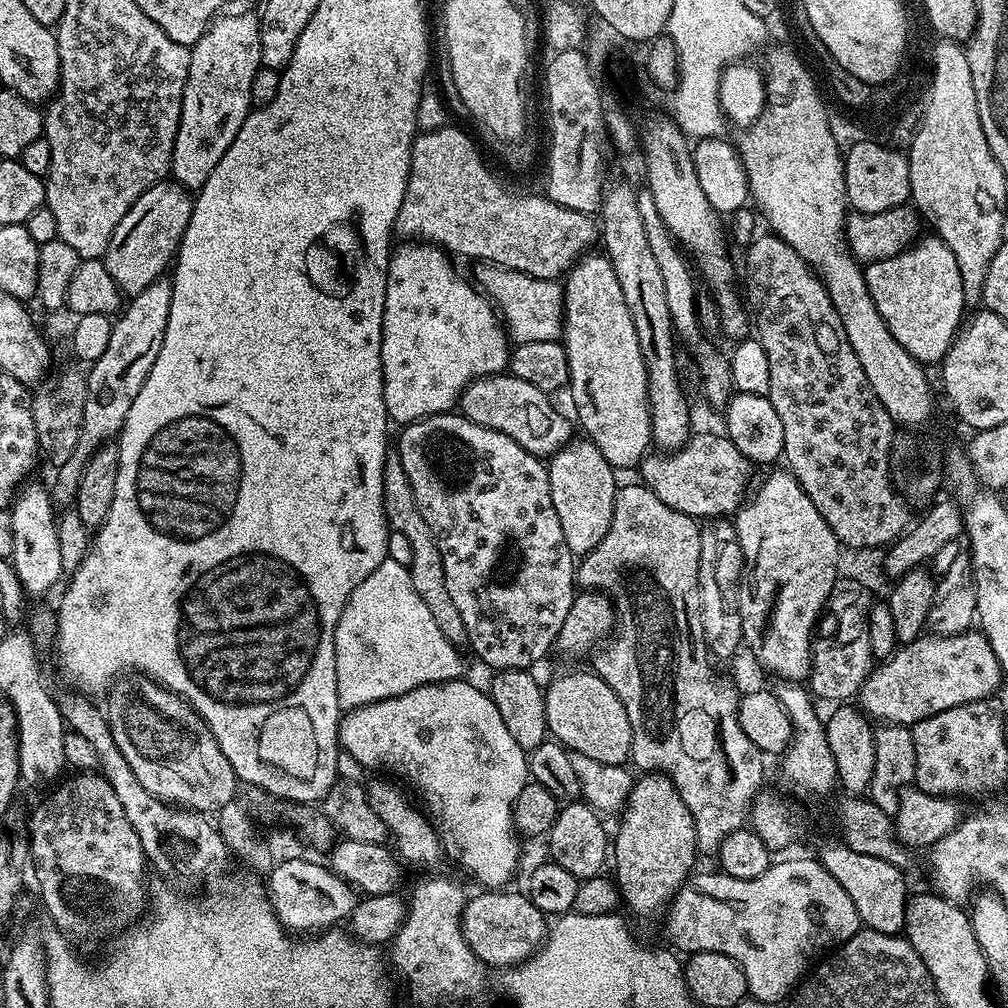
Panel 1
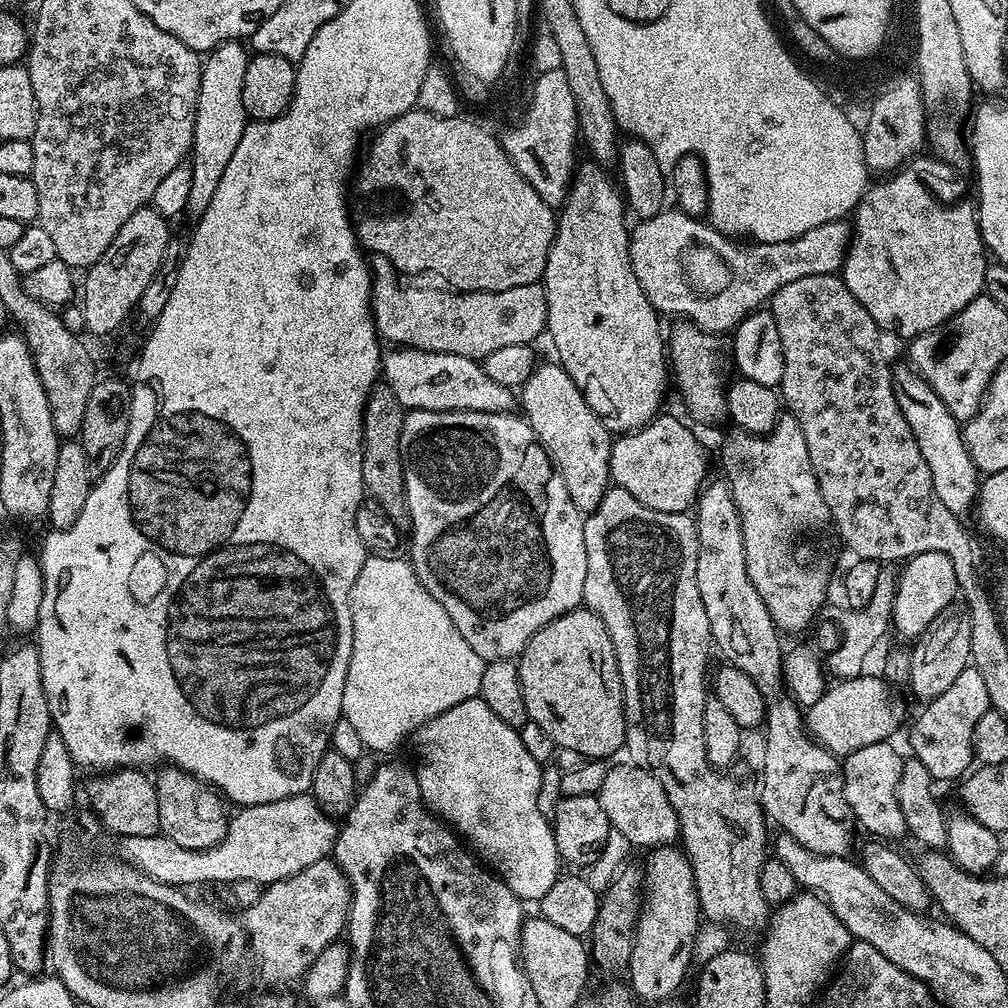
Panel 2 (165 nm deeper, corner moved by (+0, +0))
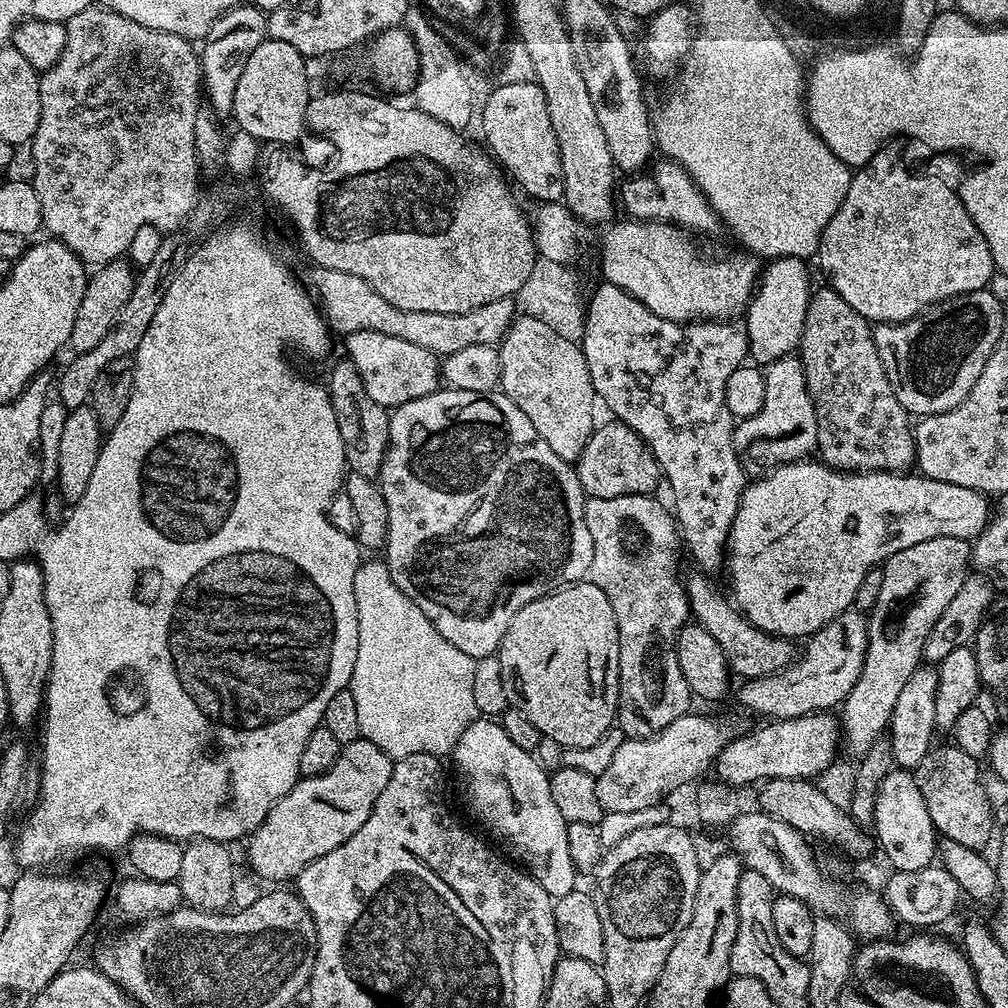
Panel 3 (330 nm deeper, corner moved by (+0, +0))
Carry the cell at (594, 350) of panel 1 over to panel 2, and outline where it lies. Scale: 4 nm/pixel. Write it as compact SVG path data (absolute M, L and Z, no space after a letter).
M591 158L585 160L585 164L583 161L577 167L572 177L572 186L568 189L568 198L559 209L556 221L556 237L550 246L550 254L546 258L546 266L544 267L542 283L546 294L546 306L548 307L546 336L547 339L552 339L552 344L556 347L555 359L564 367L566 374L570 374L570 378L574 378L574 386L578 386L578 390L582 390L582 398L586 398L590 410L594 410L594 414L598 414L598 418L605 424L609 432L613 434L637 432L642 426L649 424L661 411L660 403L664 400L664 387L670 384L670 372L666 367L666 336L664 332L660 333L661 313L656 311L656 308L650 302L650 298L646 298L646 294L632 269L630 250L628 249L630 224L624 221L626 201L621 189L613 177L613 181L608 177L609 169L607 167L597 164Z

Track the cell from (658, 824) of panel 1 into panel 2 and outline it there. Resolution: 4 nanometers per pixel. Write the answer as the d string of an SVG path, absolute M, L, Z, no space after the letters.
M661 846L651 849L647 856L648 861L642 864L642 907L636 920L636 936L632 939L626 977L637 1001L660 1004L670 999L688 976L692 951L696 948L696 931L702 925L702 913L692 864L683 851L676 846Z

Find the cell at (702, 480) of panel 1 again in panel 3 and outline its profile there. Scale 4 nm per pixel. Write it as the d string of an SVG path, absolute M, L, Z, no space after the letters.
M615 418L609 421L609 424L601 423L593 431L582 450L580 459L574 464L585 497L622 498L630 494L646 496L655 493L658 469L654 454L648 449L644 439L634 430L630 430L630 426L621 424Z

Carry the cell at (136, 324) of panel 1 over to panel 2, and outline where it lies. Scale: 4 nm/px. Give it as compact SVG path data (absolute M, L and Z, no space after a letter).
M226 40L203 57L190 149L192 181L186 209L189 221L195 222L202 214L206 214L206 206L210 206L210 198L214 198L218 190L218 181L221 180L226 165L230 163L238 141L242 139L242 130L246 130L250 123L249 114L242 102L242 82L246 78L249 59L249 49L239 40Z

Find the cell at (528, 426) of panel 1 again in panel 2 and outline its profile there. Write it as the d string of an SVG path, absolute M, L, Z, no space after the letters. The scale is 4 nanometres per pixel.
M397 347L388 351L382 356L382 380L405 410L512 412L517 407L517 393L502 386L502 382L494 382L479 360L449 352L423 352L417 348Z

